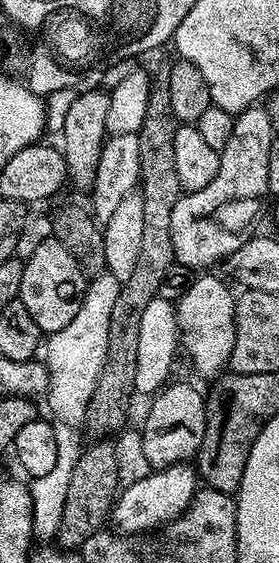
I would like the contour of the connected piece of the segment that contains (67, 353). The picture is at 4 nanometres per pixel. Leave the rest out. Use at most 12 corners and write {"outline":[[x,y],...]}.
{"outline":[[92,276],[74,320],[44,342],[45,401],[85,424],[121,281]]}

